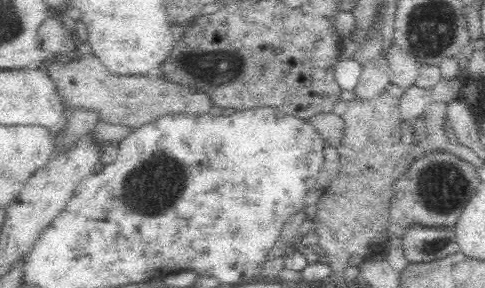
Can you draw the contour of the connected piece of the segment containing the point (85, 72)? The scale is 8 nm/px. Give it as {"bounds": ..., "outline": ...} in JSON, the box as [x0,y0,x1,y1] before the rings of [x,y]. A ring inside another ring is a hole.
{"bounds":[44,55,210,128],"outline":[[[85,55],[69,66],[44,66],[55,80],[66,108],[83,106],[100,112],[101,121],[135,128],[167,114],[200,113],[210,104],[207,94],[167,81],[159,74],[122,76],[111,73],[94,55]]]}

